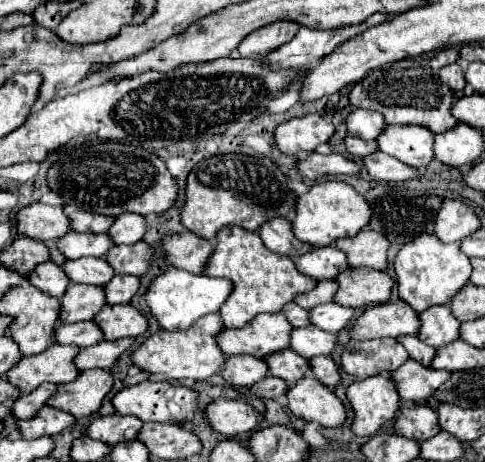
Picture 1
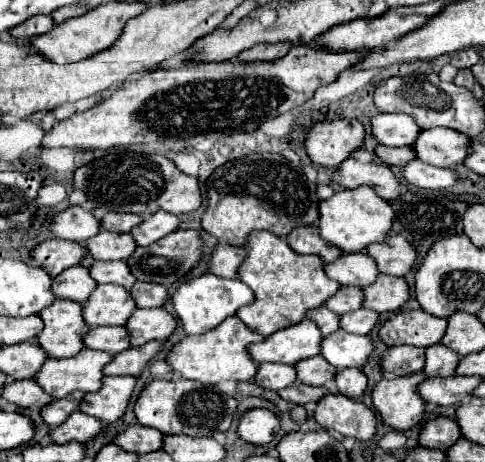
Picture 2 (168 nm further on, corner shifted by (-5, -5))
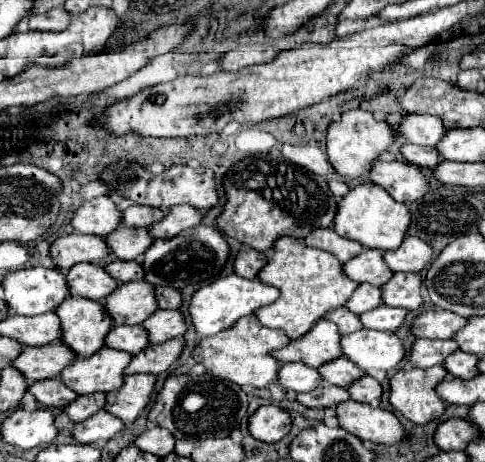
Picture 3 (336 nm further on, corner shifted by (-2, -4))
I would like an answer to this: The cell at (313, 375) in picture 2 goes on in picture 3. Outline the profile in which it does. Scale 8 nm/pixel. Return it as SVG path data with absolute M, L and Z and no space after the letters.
M335 358L331 362L325 362L317 368L317 372L321 372L321 378L333 386L349 386L353 380L365 374L361 368L357 368L347 358Z

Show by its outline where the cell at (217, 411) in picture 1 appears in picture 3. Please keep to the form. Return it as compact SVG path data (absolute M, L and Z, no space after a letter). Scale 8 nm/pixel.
M261 406L249 418L249 434L261 442L279 442L291 428L291 418L277 406Z

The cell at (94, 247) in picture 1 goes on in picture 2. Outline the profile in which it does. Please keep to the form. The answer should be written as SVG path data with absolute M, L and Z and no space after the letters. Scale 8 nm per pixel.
M100 231L98 235L86 241L86 247L90 255L98 261L118 261L118 259L128 259L138 245L130 233Z

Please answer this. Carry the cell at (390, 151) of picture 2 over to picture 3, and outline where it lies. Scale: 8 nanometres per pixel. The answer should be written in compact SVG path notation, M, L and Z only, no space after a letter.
M403 144L401 146L401 154L403 158L419 168L433 168L437 166L437 162L441 160L435 148L429 146L415 146L415 144Z

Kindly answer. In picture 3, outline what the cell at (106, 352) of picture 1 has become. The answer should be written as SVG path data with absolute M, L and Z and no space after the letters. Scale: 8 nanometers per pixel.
M173 338L169 342L163 344L149 344L147 348L143 348L139 354L135 354L129 362L129 366L125 368L125 374L137 374L137 372L145 372L145 374L159 374L165 372L181 354L185 340Z

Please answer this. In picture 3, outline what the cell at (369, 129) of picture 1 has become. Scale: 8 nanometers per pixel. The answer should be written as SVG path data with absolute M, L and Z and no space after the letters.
M405 114L397 126L397 132L405 138L405 142L433 146L445 132L439 118L421 116L421 114Z

